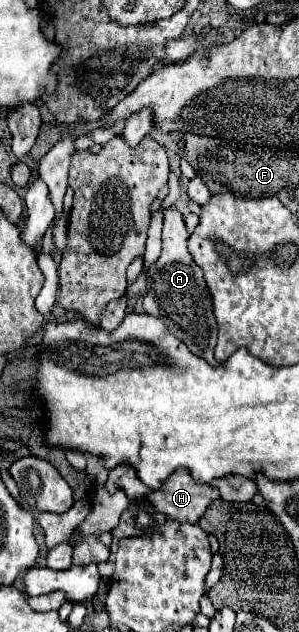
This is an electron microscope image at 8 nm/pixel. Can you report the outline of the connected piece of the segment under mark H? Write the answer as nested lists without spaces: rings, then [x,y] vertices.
[[[186,469],[174,471],[160,489],[148,493],[148,501],[156,511],[162,511],[170,519],[178,519],[180,523],[198,523],[206,507],[218,497],[216,487],[196,483]]]

